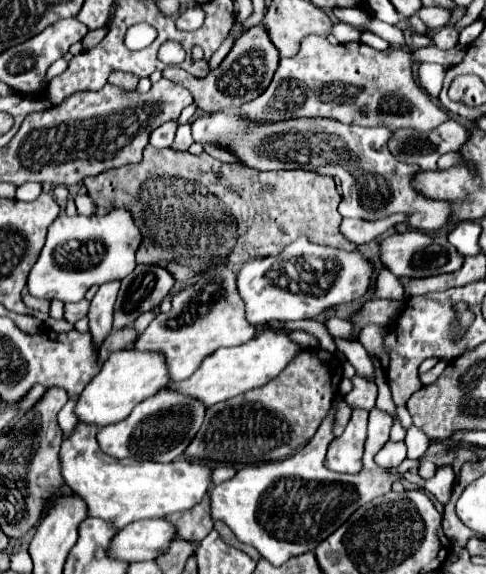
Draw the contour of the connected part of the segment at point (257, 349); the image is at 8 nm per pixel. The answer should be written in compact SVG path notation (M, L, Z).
M265 329L245 345L215 351L211 357L207 357L207 361L203 361L203 365L187 381L171 383L169 389L179 389L179 393L189 393L191 397L199 397L209 407L209 405L233 399L235 395L241 395L249 389L255 389L255 387L261 387L261 385L269 383L303 349L305 347L291 341L287 331Z

